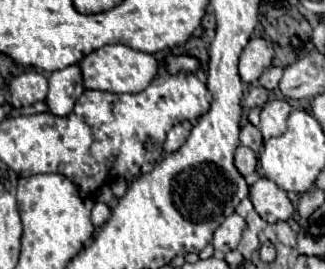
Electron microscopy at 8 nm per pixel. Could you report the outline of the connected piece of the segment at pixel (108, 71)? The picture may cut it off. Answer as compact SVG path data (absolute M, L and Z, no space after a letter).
M105 45L79 63L83 71L83 83L87 89L99 89L99 91L109 91L109 93L141 93L157 75L159 71L159 61L143 51L135 51L129 45Z

